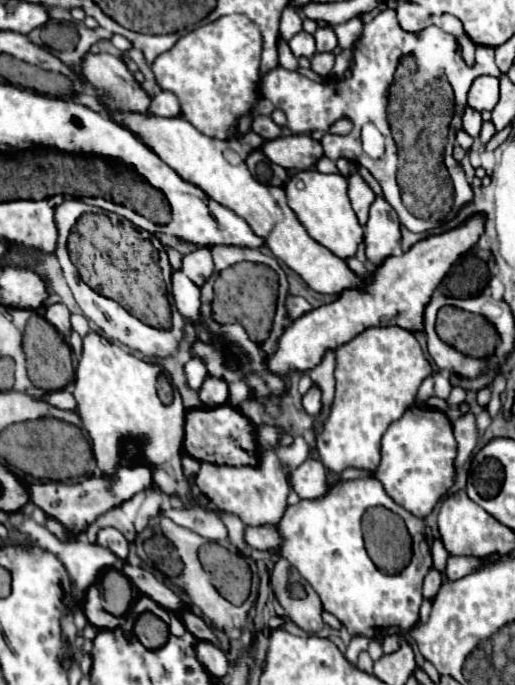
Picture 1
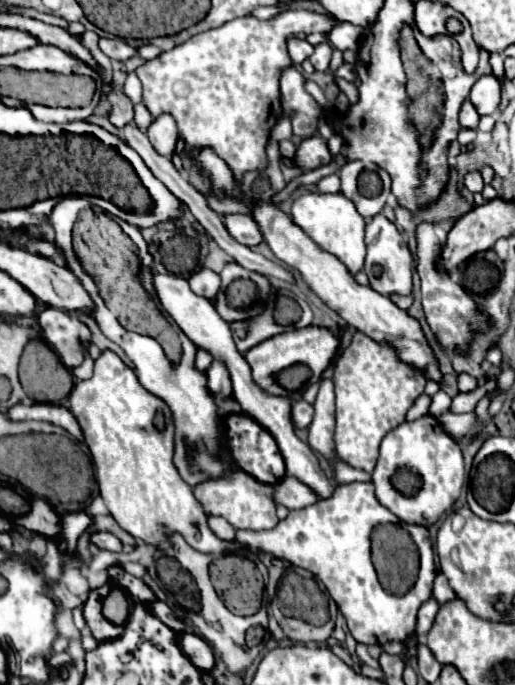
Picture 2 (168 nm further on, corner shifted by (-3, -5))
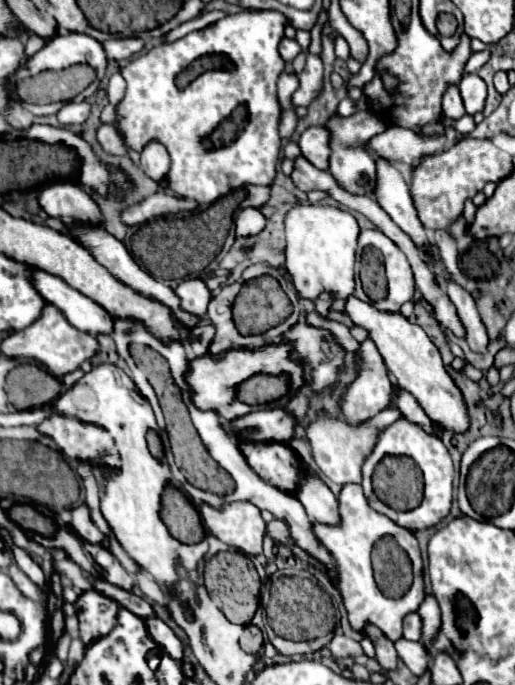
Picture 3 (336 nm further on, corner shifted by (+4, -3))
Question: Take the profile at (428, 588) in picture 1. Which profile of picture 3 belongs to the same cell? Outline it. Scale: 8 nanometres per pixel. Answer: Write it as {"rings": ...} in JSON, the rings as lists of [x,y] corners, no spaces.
{"rings":[[[412,612],[404,618],[404,638],[406,640],[420,640],[422,638],[420,628],[422,628],[422,622],[416,612]]]}

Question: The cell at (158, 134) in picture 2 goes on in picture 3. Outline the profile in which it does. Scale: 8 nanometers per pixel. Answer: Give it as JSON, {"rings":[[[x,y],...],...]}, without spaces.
{"rings":[[[148,144],[142,150],[142,164],[140,168],[144,174],[156,182],[162,182],[170,170],[170,156],[162,144]]]}

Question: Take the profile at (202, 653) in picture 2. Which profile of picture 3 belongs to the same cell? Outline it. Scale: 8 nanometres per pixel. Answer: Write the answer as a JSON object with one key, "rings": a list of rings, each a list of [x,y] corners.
{"rings":[[[148,616],[144,618],[144,622],[150,638],[156,644],[160,644],[166,650],[166,654],[170,654],[174,660],[182,660],[182,642],[174,634],[174,630],[168,624],[164,624],[158,616]]]}

